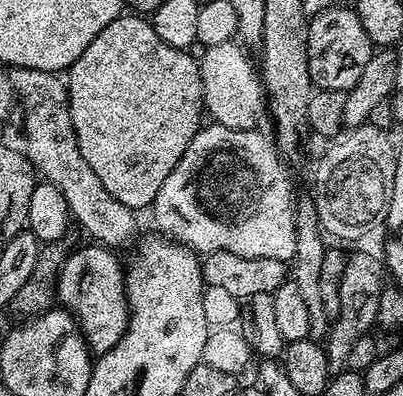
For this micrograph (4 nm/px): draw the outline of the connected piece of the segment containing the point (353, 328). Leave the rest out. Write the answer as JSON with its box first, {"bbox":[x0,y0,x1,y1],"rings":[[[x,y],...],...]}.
{"bbox":[324,251,385,376],"rings":[[[362,251],[350,255],[345,263],[344,273],[340,279],[340,309],[335,320],[327,332],[324,341],[326,356],[328,357],[328,367],[330,375],[336,376],[346,368],[348,354],[356,345],[360,337],[369,334],[375,328],[378,319],[380,293],[385,284],[383,262]]]}

